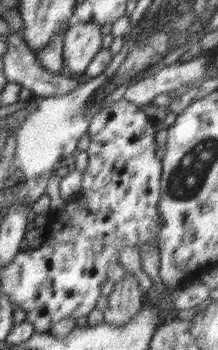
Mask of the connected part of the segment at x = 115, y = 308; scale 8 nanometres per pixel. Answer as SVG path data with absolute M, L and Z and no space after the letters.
M126 271L124 278L115 284L112 294L108 296L108 308L103 312L103 321L114 327L126 324L142 308L143 296L138 279Z

